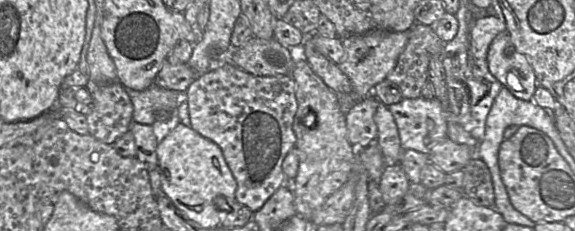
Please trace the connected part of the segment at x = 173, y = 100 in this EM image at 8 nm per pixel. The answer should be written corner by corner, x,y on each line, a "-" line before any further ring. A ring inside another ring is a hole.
154,83
143,91
126,88
133,105
133,122
153,125
158,111
173,111
179,123
190,127
186,92
161,88

